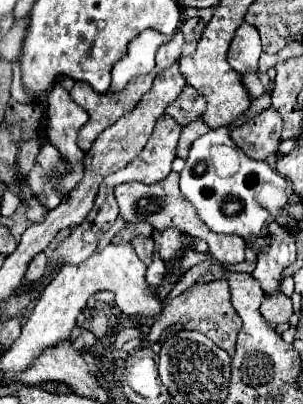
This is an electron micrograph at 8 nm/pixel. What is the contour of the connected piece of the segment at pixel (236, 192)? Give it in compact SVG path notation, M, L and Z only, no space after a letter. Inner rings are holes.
M221 127L211 129L193 141L185 167L181 171L179 187L181 193L193 203L199 217L207 223L207 227L211 227L211 231L235 233L249 241L249 237L261 233L261 229L271 219L271 213L255 201L255 195L257 191L261 191L263 183L281 183L281 189L287 189L285 177L277 175L265 161L247 159L243 151L239 153L237 145L229 137L229 129ZM199 161L207 163L207 171L203 175L193 175L193 167Z

